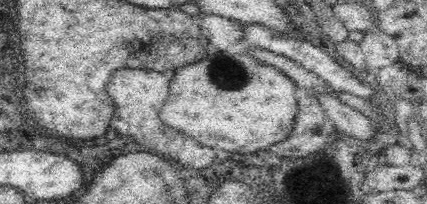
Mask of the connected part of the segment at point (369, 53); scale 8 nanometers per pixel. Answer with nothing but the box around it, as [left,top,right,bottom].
[359,28,399,68]

